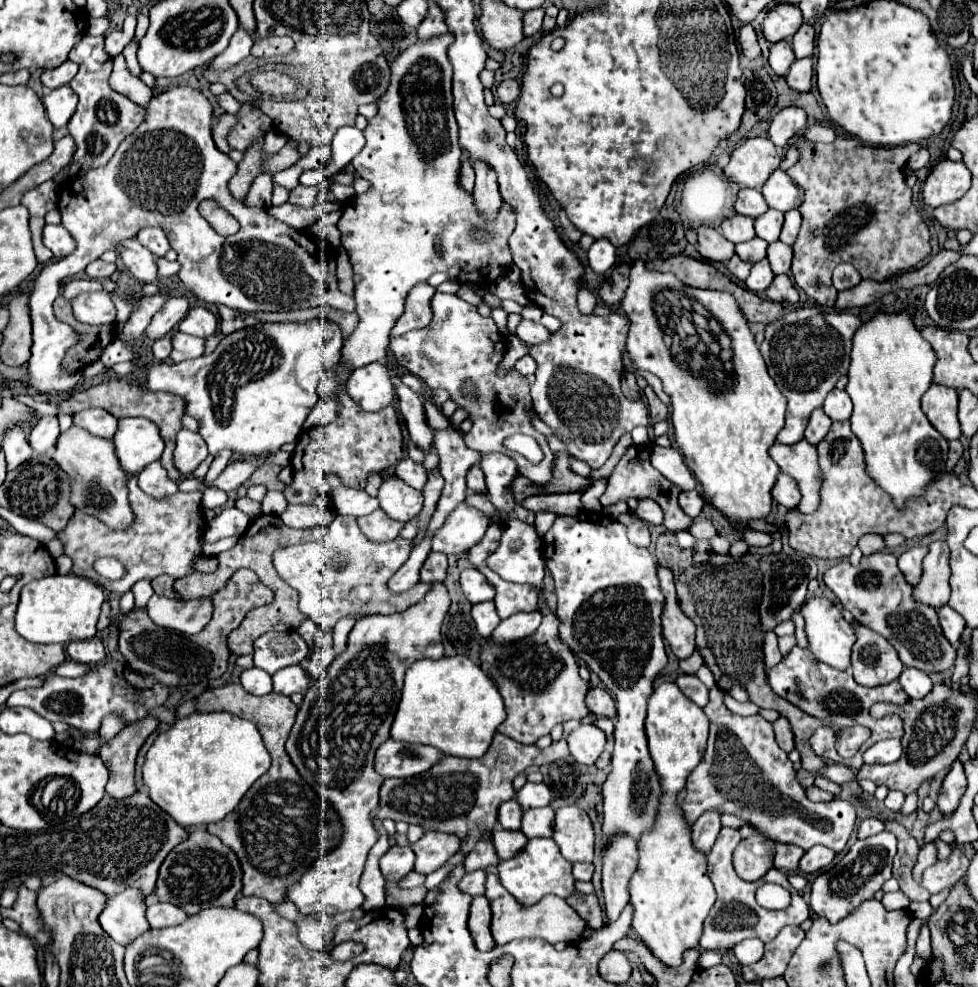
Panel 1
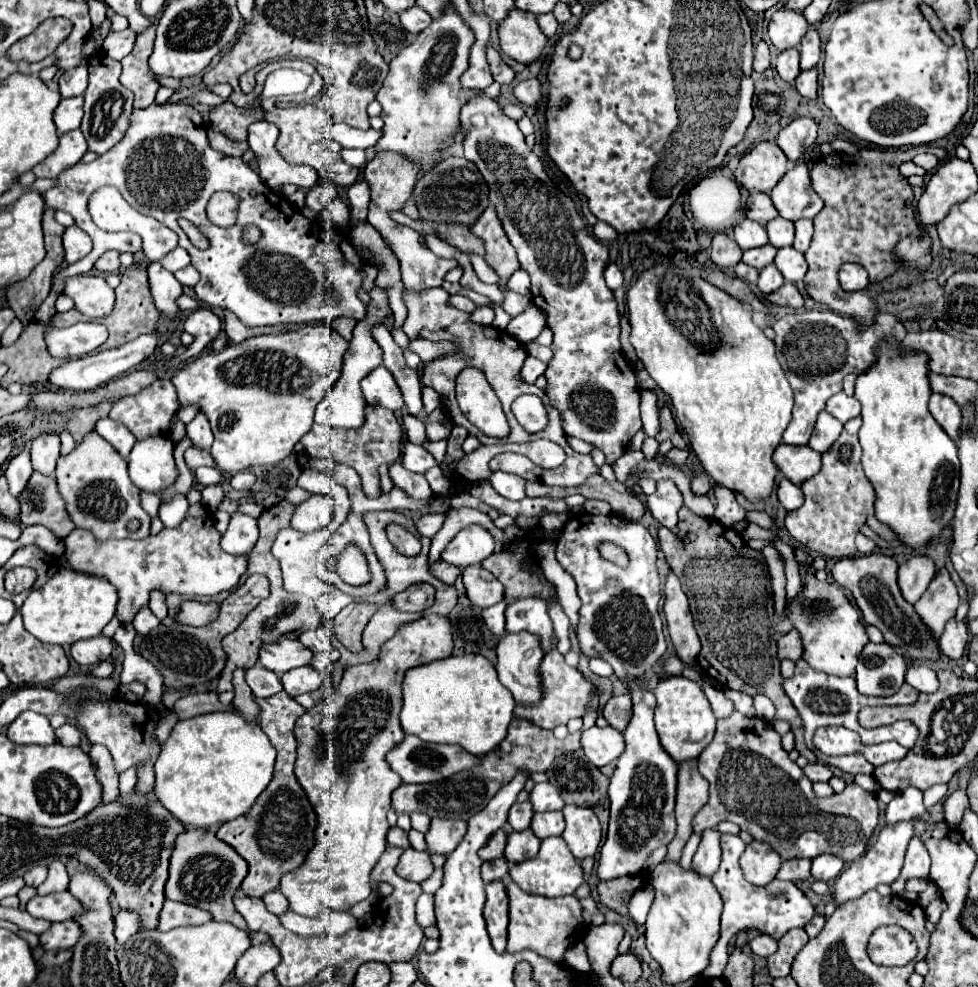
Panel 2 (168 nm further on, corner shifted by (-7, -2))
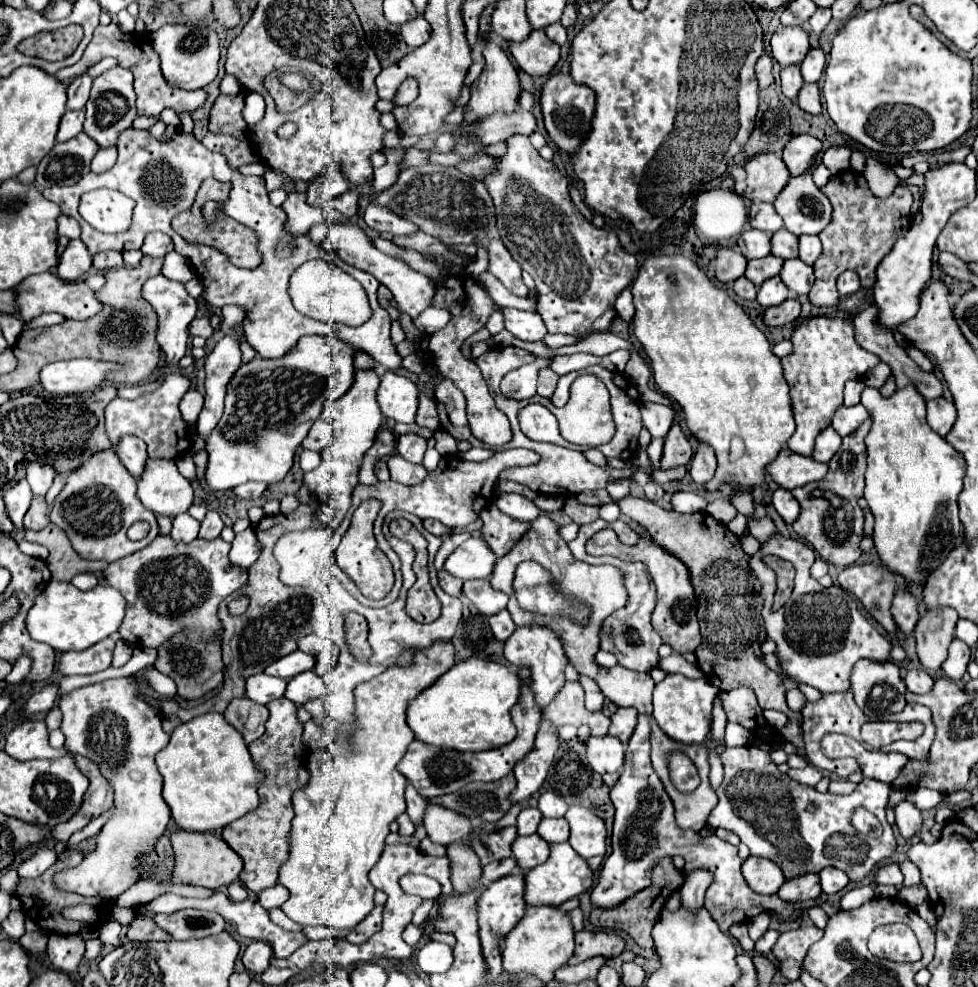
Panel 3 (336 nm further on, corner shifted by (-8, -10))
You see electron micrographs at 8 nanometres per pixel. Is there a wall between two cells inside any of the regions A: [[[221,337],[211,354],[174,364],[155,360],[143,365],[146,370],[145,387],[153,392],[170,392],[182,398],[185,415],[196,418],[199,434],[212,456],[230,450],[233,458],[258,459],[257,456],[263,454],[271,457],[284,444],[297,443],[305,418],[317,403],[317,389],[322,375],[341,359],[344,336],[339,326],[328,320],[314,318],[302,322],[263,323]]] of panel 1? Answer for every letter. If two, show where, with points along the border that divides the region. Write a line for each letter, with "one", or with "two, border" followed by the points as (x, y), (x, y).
A: one

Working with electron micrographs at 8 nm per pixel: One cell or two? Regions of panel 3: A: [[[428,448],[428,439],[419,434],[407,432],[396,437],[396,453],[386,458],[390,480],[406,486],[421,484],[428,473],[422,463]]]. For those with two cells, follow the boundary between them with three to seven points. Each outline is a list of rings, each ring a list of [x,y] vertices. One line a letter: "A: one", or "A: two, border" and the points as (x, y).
A: two, border (396, 453), (402, 455), (410, 462), (421, 463)

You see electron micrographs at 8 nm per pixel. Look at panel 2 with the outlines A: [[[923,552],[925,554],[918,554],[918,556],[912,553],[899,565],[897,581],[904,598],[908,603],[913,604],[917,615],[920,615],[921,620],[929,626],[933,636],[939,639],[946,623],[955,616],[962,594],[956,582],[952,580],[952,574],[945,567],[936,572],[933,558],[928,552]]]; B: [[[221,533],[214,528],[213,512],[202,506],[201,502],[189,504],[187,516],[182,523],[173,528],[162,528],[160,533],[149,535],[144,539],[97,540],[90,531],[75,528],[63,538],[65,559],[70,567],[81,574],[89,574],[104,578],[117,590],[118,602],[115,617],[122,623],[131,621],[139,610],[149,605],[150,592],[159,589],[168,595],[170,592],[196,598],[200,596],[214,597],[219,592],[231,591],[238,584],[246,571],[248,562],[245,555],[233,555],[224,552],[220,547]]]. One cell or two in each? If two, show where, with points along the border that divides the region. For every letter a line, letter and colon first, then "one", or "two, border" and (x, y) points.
A: two, border (936, 572), (927, 584), (923, 594), (913, 604)
B: one

